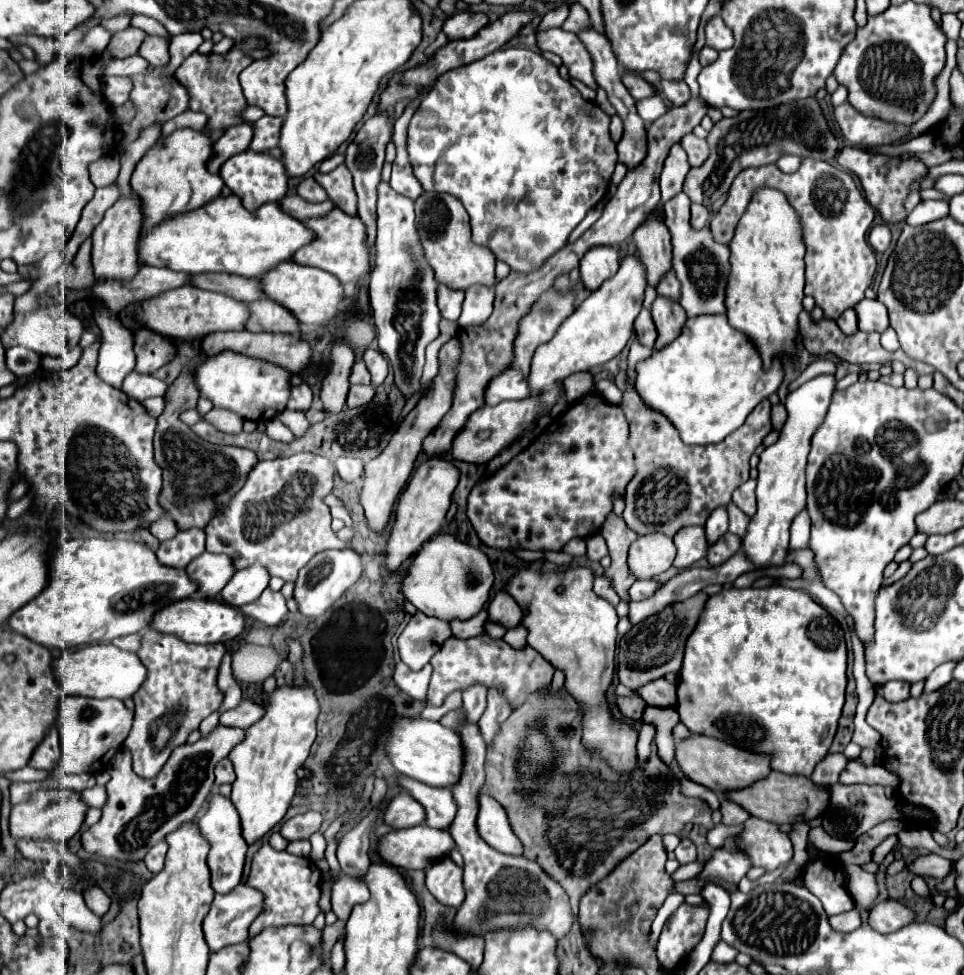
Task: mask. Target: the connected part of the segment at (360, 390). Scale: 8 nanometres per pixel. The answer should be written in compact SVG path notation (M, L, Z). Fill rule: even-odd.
M350 385L350 391L348 391L348 407L362 407L366 403L370 403L374 395L374 385Z

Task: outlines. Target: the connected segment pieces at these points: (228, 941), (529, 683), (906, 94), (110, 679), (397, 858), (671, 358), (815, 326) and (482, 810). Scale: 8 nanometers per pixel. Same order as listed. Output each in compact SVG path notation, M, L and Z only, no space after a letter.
M238 885L228 895L216 895L210 907L210 913L204 919L204 937L206 937L210 951L218 951L234 943L244 943L248 939L248 927L260 915L262 907L264 907L262 891L252 889L248 885Z
M486 633L470 639L448 637L430 663L434 667L434 673L430 679L428 703L432 705L442 705L448 693L456 689L464 691L472 683L484 683L486 687L500 687L506 699L510 699L512 707L518 707L534 691L552 683L552 675L554 675L554 667L536 649L524 647L516 651L504 639L492 639Z
M906 1L898 7L890 5L884 13L868 17L866 27L856 31L854 41L846 47L844 55L840 57L834 75L838 83L848 87L848 97L852 99L854 107L860 107L860 111L872 111L872 115L880 115L880 119L892 119L894 123L912 123L912 119L920 119L928 111L936 97L934 79L946 63L944 43L946 35L932 21L928 5L918 5L914 1Z
M88 645L74 653L64 653L56 657L52 663L52 673L58 675L60 687L66 695L82 695L82 697L116 697L126 699L132 697L140 683L146 679L144 665L136 659L136 653L122 651L114 645Z
M428 825L390 831L376 843L378 857L398 869L426 869L452 849L452 835Z
M726 315L692 317L664 351L654 351L650 359L636 365L636 389L650 407L668 415L686 445L720 443L784 379L782 361L778 359L778 367L764 369L762 357L752 345L742 331L728 325Z
M802 311L798 317L798 329L800 329L800 339L802 339L804 349L808 349L810 355L814 355L814 357L824 357L830 353L842 361L850 361L850 363L858 363L858 365L870 365L870 363L882 365L882 363L892 361L892 353L880 345L880 335L876 335L876 333L856 333L852 337L844 337L844 333L838 331L834 321L822 319L820 323L812 323L812 319L806 311Z
M490 795L478 797L478 817L476 817L478 835L496 851L506 855L522 855L520 841L512 833L504 807L496 803Z

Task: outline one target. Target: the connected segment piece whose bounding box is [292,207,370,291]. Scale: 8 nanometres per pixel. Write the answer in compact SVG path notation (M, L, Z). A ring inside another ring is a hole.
M334 207L330 213L326 213L322 217L314 217L314 219L304 219L302 223L314 233L314 239L296 251L292 255L292 261L332 273L334 277L338 277L338 281L342 283L342 287L346 291L352 291L352 285L356 285L360 281L360 277L370 275L368 249L364 245L366 233L364 233L364 225L360 223L358 217L350 217L344 211Z

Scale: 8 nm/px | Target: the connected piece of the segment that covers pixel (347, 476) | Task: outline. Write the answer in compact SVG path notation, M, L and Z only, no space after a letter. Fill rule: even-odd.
M340 457L336 461L336 467L338 467L340 479L346 483L356 483L364 471L364 465L360 459L348 459L348 457Z

